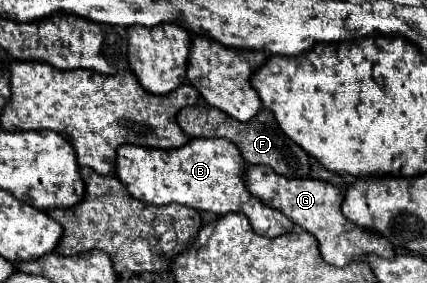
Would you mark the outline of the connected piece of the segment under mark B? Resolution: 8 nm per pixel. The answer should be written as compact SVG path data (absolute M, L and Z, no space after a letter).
M191 139L183 147L169 151L125 143L123 147L119 147L115 161L115 175L119 177L119 181L123 181L129 195L143 203L179 203L197 211L211 211L217 215L225 215L231 211L245 213L251 221L253 231L263 237L277 237L293 229L291 219L271 207L265 207L265 203L255 199L247 191L241 179L245 161L241 159L239 149L227 139Z

